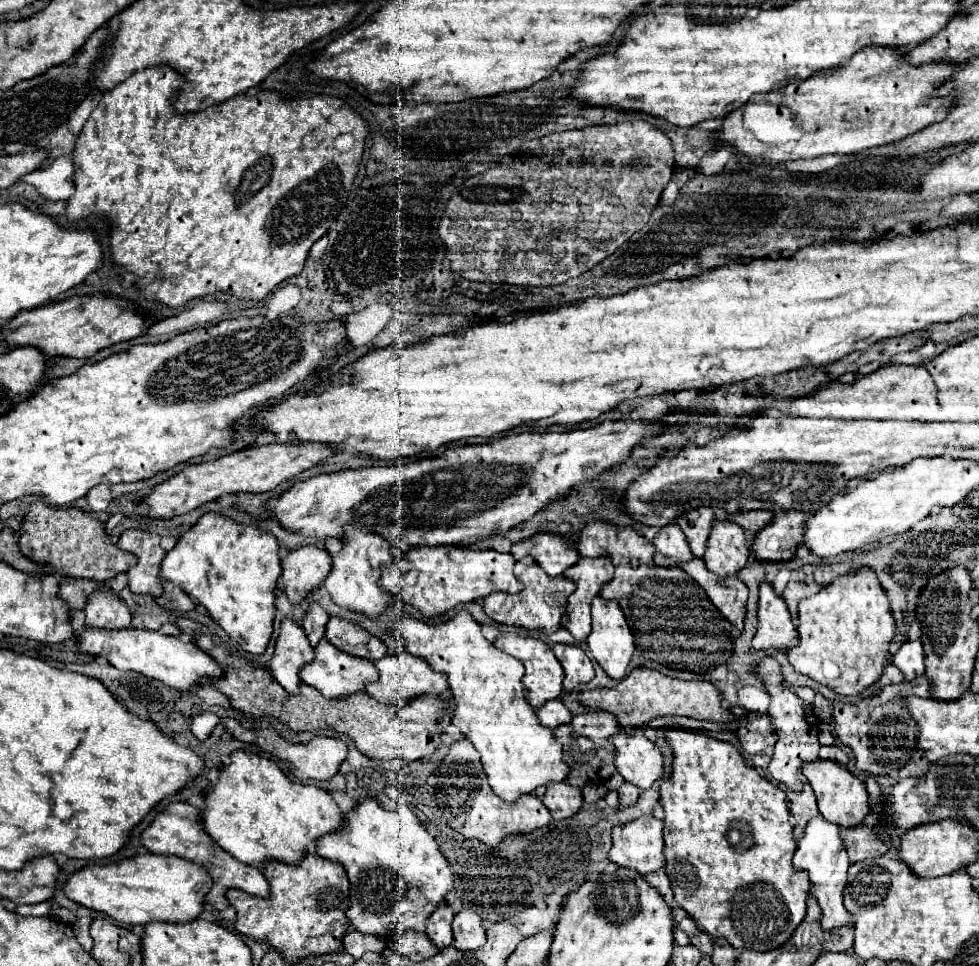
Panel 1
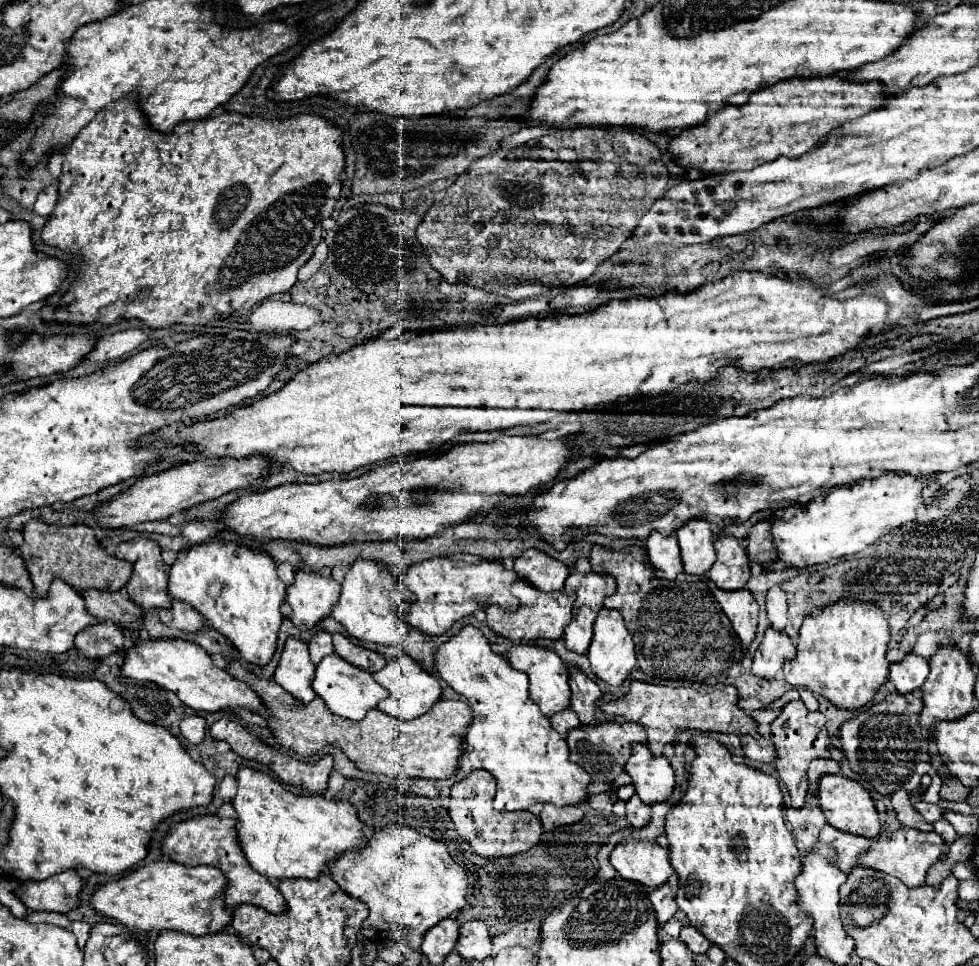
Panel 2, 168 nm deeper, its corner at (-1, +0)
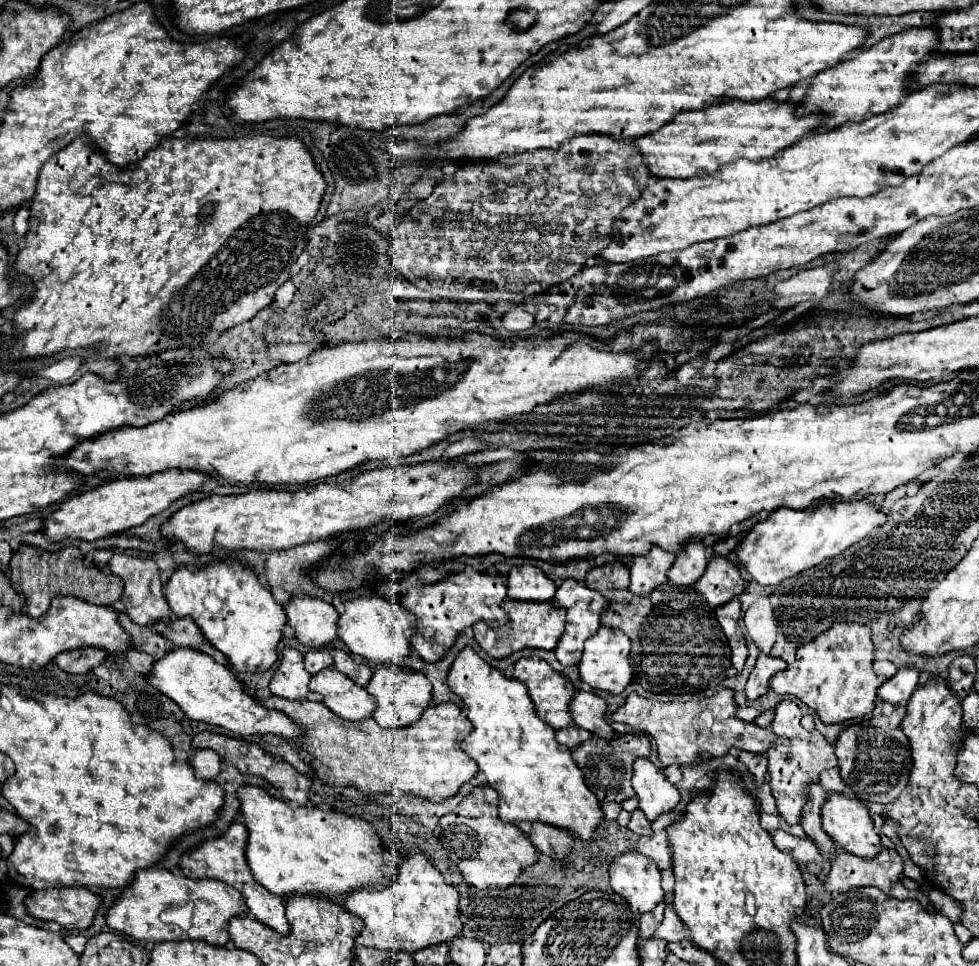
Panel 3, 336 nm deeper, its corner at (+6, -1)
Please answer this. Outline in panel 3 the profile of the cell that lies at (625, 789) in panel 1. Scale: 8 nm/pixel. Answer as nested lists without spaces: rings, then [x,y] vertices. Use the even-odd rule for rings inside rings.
[[[640,809],[632,811],[632,819],[630,819],[630,823],[628,823],[628,829],[634,831],[636,835],[652,835],[650,821],[646,819],[646,815],[642,815]]]

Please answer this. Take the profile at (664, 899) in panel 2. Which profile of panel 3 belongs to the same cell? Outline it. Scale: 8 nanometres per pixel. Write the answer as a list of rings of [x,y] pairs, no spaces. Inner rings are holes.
[[[660,901],[654,911],[650,913],[642,913],[640,919],[638,919],[638,927],[640,927],[640,937],[652,937],[658,923],[664,919],[664,909],[666,909],[666,903]]]

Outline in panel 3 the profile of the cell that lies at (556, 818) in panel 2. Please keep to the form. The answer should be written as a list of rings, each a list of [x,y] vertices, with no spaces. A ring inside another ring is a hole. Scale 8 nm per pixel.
[[[536,821],[536,823],[532,823],[530,841],[542,853],[556,857],[556,859],[562,859],[570,853],[572,845],[574,845],[574,835],[562,827],[552,827],[550,823]]]

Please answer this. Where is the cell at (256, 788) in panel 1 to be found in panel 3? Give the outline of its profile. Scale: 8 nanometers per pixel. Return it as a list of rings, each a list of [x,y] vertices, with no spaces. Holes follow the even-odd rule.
[[[244,785],[238,789],[240,815],[246,819],[248,841],[246,841],[246,861],[254,879],[266,887],[270,893],[288,897],[294,893],[322,893],[326,897],[336,897],[362,887],[386,887],[396,879],[396,869],[384,861],[385,849],[372,825],[360,817],[344,815],[336,811],[322,811],[318,807],[290,805],[288,801],[272,797],[262,787]]]

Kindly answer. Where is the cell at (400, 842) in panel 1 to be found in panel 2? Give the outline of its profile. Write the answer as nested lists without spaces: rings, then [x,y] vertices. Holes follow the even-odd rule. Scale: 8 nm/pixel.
[[[389,824],[383,830],[375,830],[365,850],[337,858],[329,866],[329,874],[345,894],[367,904],[369,918],[363,928],[371,928],[383,938],[405,940],[413,948],[421,946],[423,934],[431,926],[455,916],[465,906],[465,870],[453,862],[443,842],[421,836],[409,826]],[[405,930],[415,934],[405,936]]]

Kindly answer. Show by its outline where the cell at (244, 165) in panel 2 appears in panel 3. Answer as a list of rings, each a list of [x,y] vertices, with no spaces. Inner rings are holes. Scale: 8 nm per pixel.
[[[252,135],[252,137],[234,137],[234,139],[214,139],[214,137],[189,137],[184,136],[182,138],[164,137],[160,141],[160,147],[158,149],[152,149],[146,153],[146,157],[142,161],[138,161],[136,165],[132,167],[124,167],[120,169],[118,165],[112,165],[104,155],[102,151],[94,151],[90,149],[84,141],[76,139],[72,141],[70,145],[66,145],[62,151],[58,151],[56,155],[52,155],[48,159],[48,163],[42,167],[40,171],[40,177],[38,177],[38,187],[36,187],[36,195],[32,199],[32,213],[30,213],[30,229],[24,237],[24,243],[22,243],[22,249],[16,257],[16,269],[18,273],[28,273],[34,277],[36,281],[36,287],[38,291],[34,293],[34,299],[26,305],[26,307],[20,307],[14,315],[14,325],[20,327],[24,331],[24,337],[18,339],[18,343],[10,349],[10,357],[12,359],[22,359],[22,357],[38,357],[38,355],[54,355],[58,351],[64,351],[64,349],[76,349],[76,347],[96,347],[104,357],[122,357],[122,355],[128,355],[128,357],[138,357],[138,355],[144,355],[144,353],[160,353],[172,345],[178,345],[178,343],[186,343],[188,339],[192,337],[198,337],[198,335],[204,335],[206,329],[216,329],[216,331],[226,331],[238,323],[244,323],[248,319],[252,319],[260,309],[268,307],[272,301],[274,301],[274,293],[276,289],[290,277],[290,269],[294,267],[298,255],[304,251],[306,243],[308,243],[308,233],[300,233],[300,227],[308,227],[310,221],[316,217],[318,209],[320,209],[320,203],[322,203],[322,197],[324,197],[324,191],[326,191],[326,181],[324,181],[324,175],[320,171],[320,167],[316,165],[316,159],[314,155],[306,149],[304,141],[300,137],[272,137],[272,135]]]

